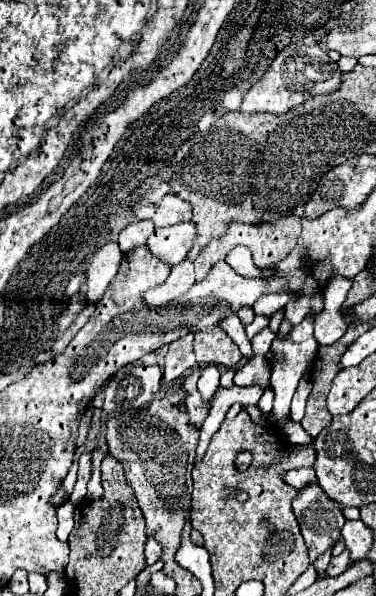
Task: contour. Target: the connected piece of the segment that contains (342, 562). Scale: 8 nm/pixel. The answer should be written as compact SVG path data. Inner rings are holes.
M344 549L338 557L334 557L334 559L330 561L330 565L328 565L328 575L330 575L330 577L340 575L340 573L342 573L342 571L346 571L350 565L352 565L350 551L348 551L348 549Z

